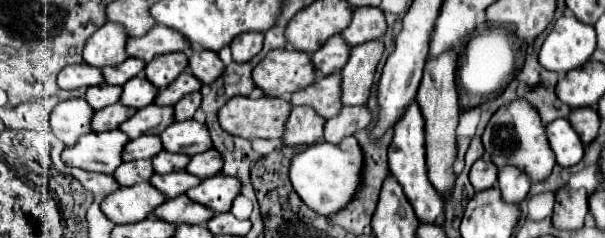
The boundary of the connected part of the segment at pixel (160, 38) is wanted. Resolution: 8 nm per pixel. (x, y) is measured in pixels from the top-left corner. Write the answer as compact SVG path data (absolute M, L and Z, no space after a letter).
M156 25L152 31L148 31L142 37L132 37L128 41L128 55L138 57L142 61L152 61L158 55L172 53L172 51L190 51L190 41L180 35L174 29L168 29L164 25Z

